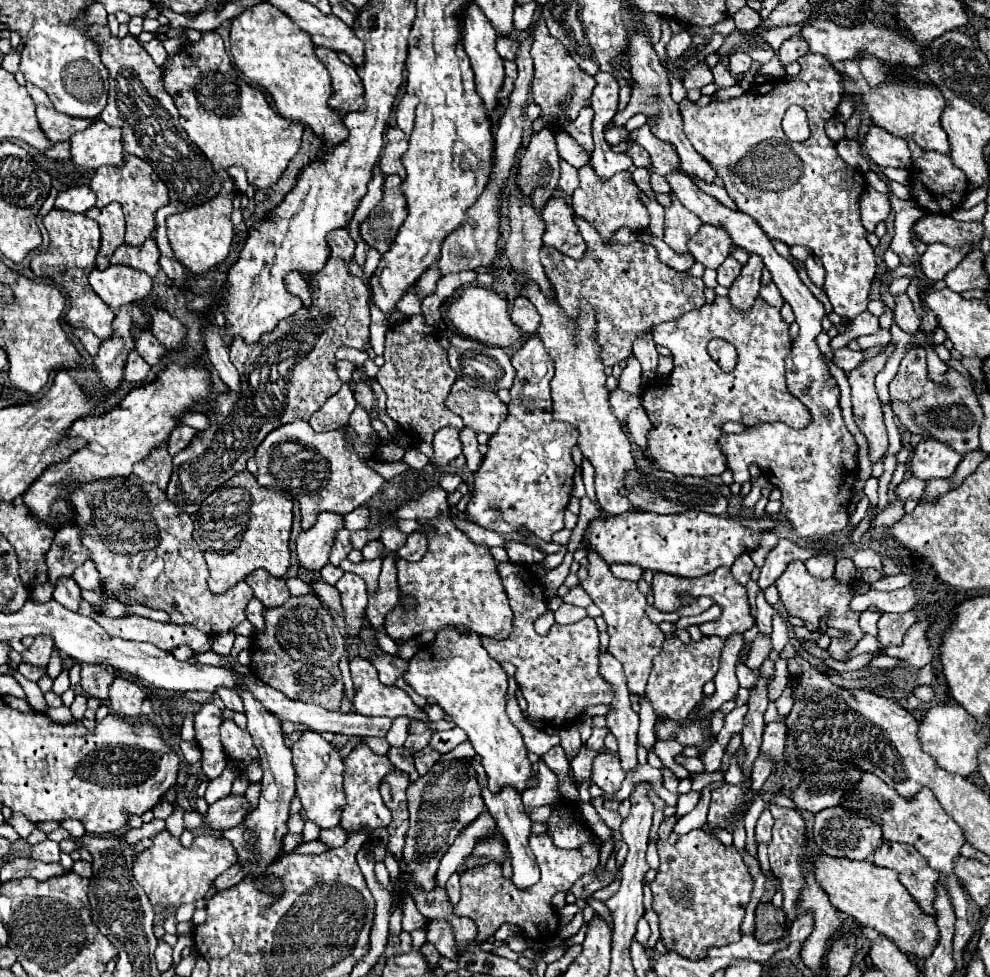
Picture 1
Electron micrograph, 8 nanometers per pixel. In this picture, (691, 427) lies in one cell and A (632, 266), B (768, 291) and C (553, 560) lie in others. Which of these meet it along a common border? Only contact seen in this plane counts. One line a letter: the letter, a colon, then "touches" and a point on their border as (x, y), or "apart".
A: touches (677, 317)
B: touches (768, 303)
C: apart

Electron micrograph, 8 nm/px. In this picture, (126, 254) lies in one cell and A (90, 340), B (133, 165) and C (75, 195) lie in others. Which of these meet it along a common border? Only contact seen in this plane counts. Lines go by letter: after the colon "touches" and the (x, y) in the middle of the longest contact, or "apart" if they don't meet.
A: apart
B: touches (138, 245)
C: apart

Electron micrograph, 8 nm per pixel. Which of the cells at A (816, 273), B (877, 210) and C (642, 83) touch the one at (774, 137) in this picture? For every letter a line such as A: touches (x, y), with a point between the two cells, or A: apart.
A: touches (822, 266)
B: touches (860, 211)
C: touches (693, 145)

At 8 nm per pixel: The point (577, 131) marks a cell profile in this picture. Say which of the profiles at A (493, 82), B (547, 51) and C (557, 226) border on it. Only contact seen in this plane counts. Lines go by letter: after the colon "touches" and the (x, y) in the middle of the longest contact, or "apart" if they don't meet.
A: apart
B: touches (576, 117)
C: apart

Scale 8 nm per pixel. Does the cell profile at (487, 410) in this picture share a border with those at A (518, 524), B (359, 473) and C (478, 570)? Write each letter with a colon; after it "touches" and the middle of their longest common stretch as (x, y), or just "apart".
A: touches (502, 421)
B: apart
C: apart

